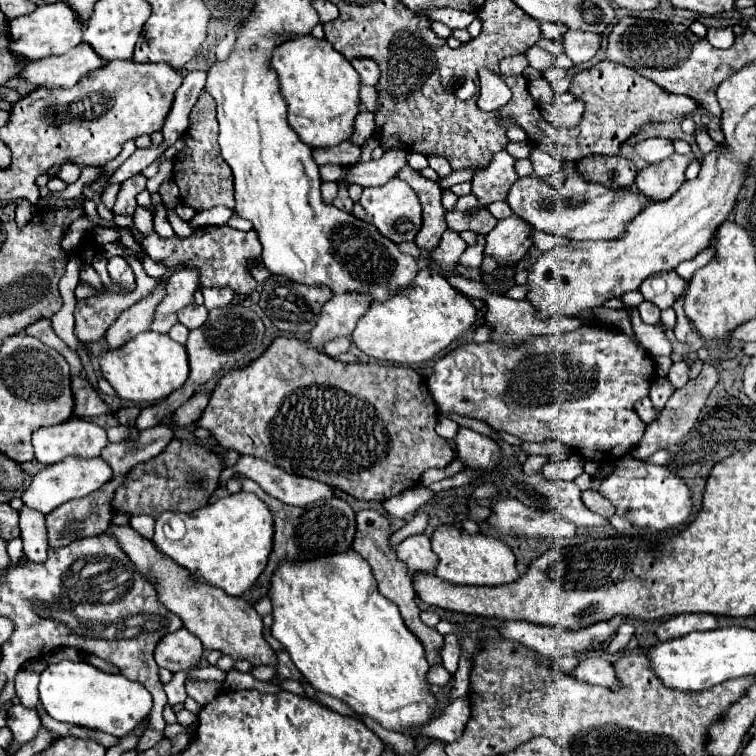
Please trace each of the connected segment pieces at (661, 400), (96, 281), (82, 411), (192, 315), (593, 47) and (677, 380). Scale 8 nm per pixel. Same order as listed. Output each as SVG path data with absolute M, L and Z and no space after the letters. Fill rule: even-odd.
M656 377L652 381L652 386L650 386L650 400L652 400L652 404L654 404L654 412L656 412L656 414L662 412L664 404L666 404L666 400L670 398L672 392L674 392L674 388L668 386L666 377Z
M84 264L84 266L82 266L82 270L80 270L80 280L86 282L86 284L90 284L90 286L94 286L96 290L102 290L102 280L100 280L98 272L94 270L94 266L90 266L90 264Z
M72 376L72 392L76 398L76 406L74 406L76 416L92 418L92 416L106 414L108 406L100 400L100 396L92 388L92 384L88 380L84 380L82 376Z
M188 304L186 308L182 308L178 312L178 320L190 330L200 328L206 322L206 316L208 316L208 310L204 306L196 306L196 304Z
M566 30L562 40L564 40L566 54L574 64L588 62L596 54L596 50L600 48L600 36L594 34L594 32Z
M674 362L674 364L670 366L668 382L670 382L674 388L682 388L682 386L688 382L688 366L686 366L686 362Z

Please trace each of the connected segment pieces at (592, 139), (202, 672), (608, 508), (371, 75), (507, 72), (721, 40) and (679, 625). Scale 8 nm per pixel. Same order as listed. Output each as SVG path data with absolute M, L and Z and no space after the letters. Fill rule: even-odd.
M608 60L574 74L570 92L585 104L582 124L574 130L560 130L562 136L558 136L558 142L552 144L558 148L558 154L562 154L562 160L572 162L588 154L614 156L630 136L640 132L640 128L654 122L672 122L676 118L682 120L696 110L696 102L692 98L668 94L658 88L658 84L652 84L652 80L640 76L634 68Z
M208 666L208 668L200 668L196 672L192 672L188 678L196 678L196 680L218 680L218 682L224 682L226 678L226 672L216 668L216 666Z
M584 490L582 492L582 502L588 510L604 516L604 518L612 518L614 516L614 508L608 500L604 500L604 496L600 496L596 490Z
M354 58L350 62L352 62L354 70L360 74L364 84L368 84L368 86L376 86L378 84L380 70L378 70L378 64L372 58Z
M520 54L520 56L512 56L512 58L504 58L500 62L500 72L502 72L502 76L516 76L516 74L522 74L526 66L528 66L526 56Z
M710 28L706 40L716 48L730 48L734 40L734 32L732 28Z
M678 614L674 618L668 618L658 626L658 640L674 640L680 636L686 636L690 632L704 632L716 628L716 616L714 614Z

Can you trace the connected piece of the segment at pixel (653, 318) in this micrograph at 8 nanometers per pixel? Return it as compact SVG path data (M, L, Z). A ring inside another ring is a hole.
M642 302L638 306L638 312L640 312L640 318L646 322L646 324L658 324L660 322L660 310L652 304L652 302Z

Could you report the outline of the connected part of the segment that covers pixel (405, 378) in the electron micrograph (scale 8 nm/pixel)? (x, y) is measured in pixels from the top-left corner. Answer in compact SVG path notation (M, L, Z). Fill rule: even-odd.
M280 336L272 342L272 346L258 358L254 360L250 366L246 368L240 368L240 370L230 370L230 374L226 374L218 386L214 388L214 392L210 394L210 402L204 410L204 414L200 416L198 424L202 428L206 428L214 440L218 444L234 444L234 448L240 452L240 454L246 454L246 456L254 456L254 458L262 458L270 464L276 464L278 462L278 468L290 472L290 474L296 474L296 476L306 476L306 478L312 478L312 480L320 480L320 482L326 482L326 484L334 484L334 488L338 490L344 490L346 494L354 496L354 498L360 498L360 500L376 500L376 502L384 502L392 496L398 496L400 492L408 490L408 488L414 488L422 476L422 472L426 468L444 468L448 466L452 460L454 460L454 450L450 448L448 440L440 438L436 434L436 422L438 422L438 412L436 412L436 404L426 388L426 380L424 376L420 376L414 368L408 368L408 366L380 366L380 364L344 364L340 360L334 360L322 352L316 352L312 350L306 342L300 342L300 340L294 340L294 338L286 338L286 336Z

